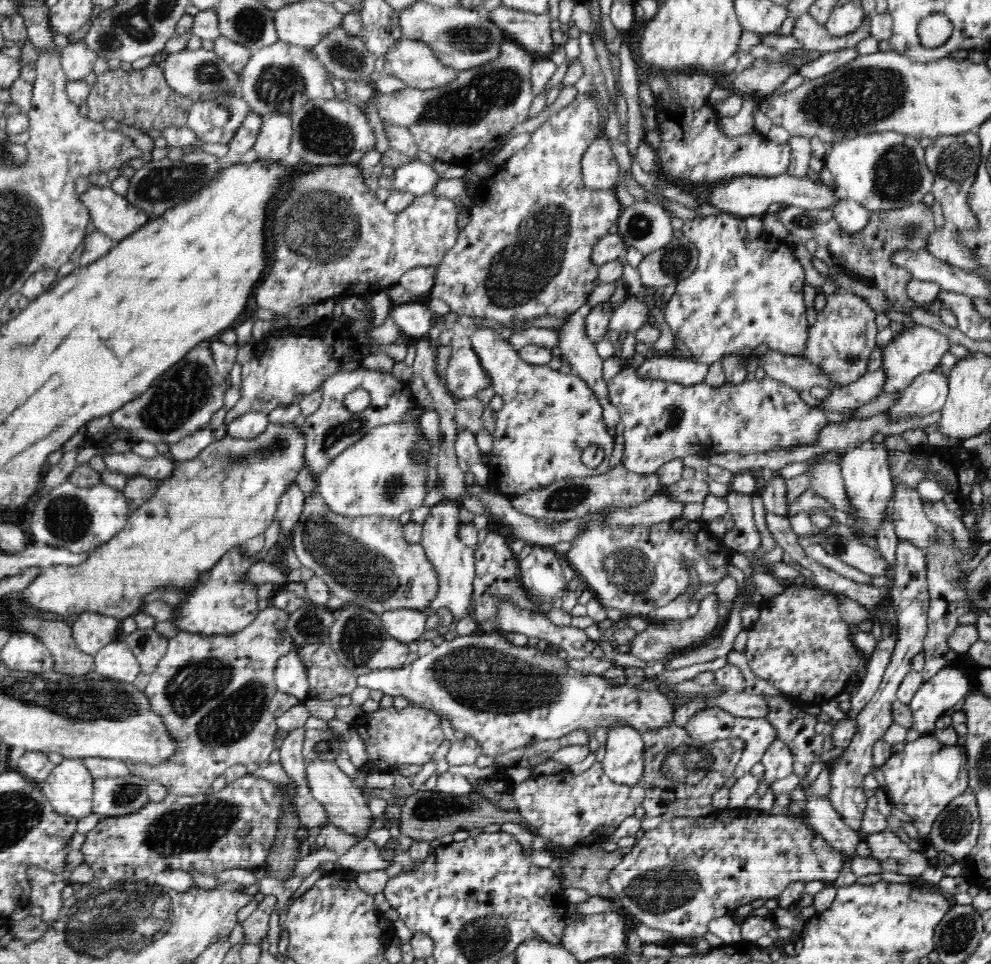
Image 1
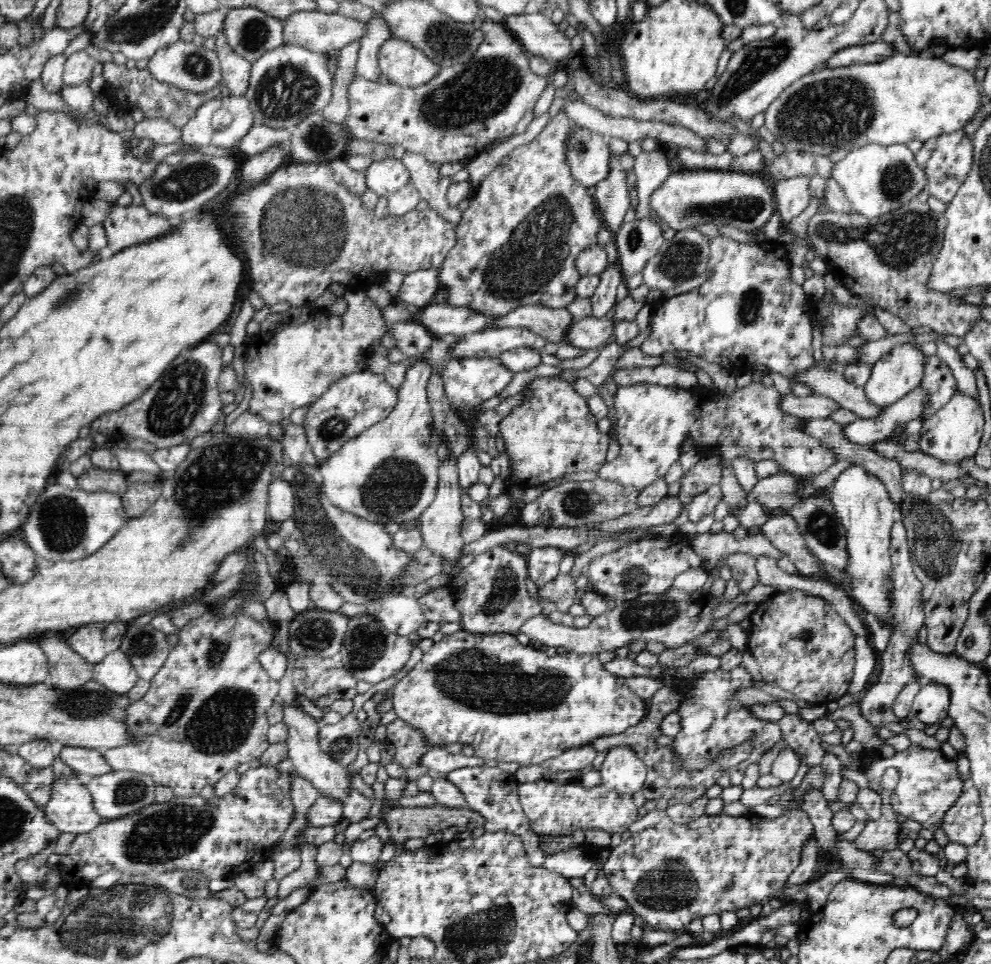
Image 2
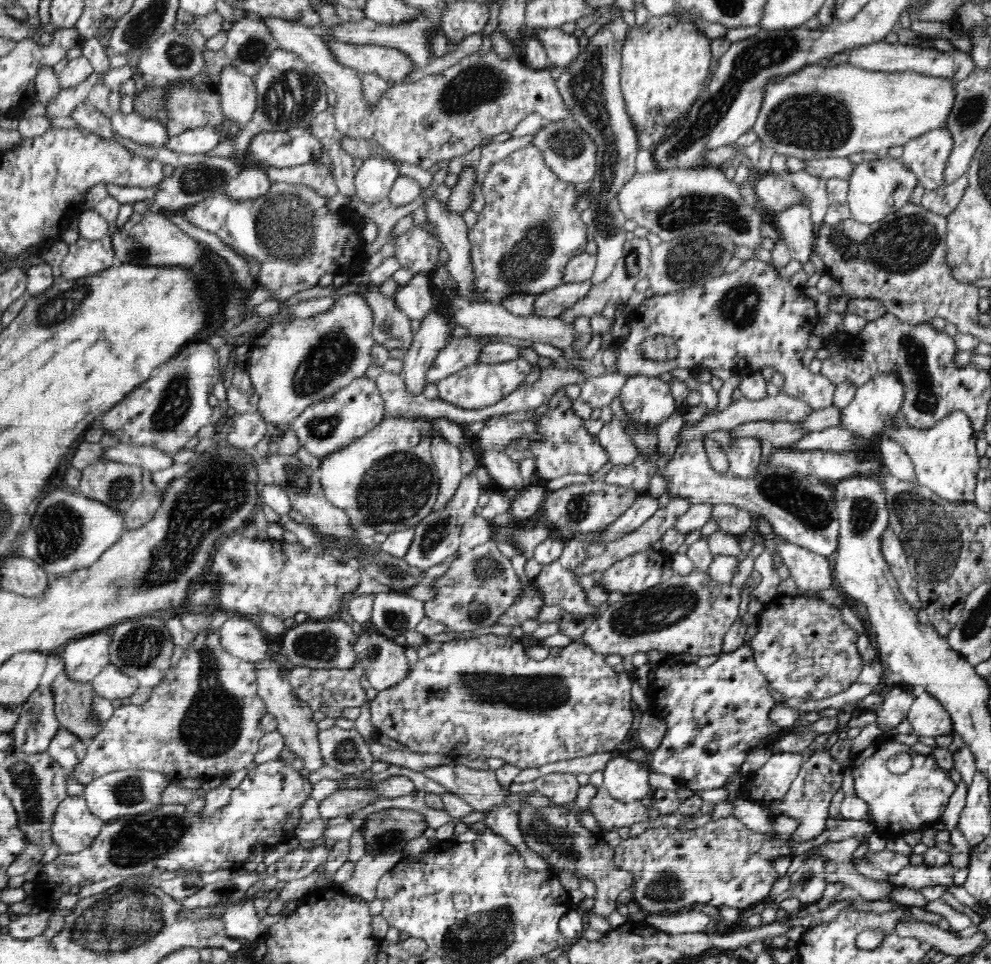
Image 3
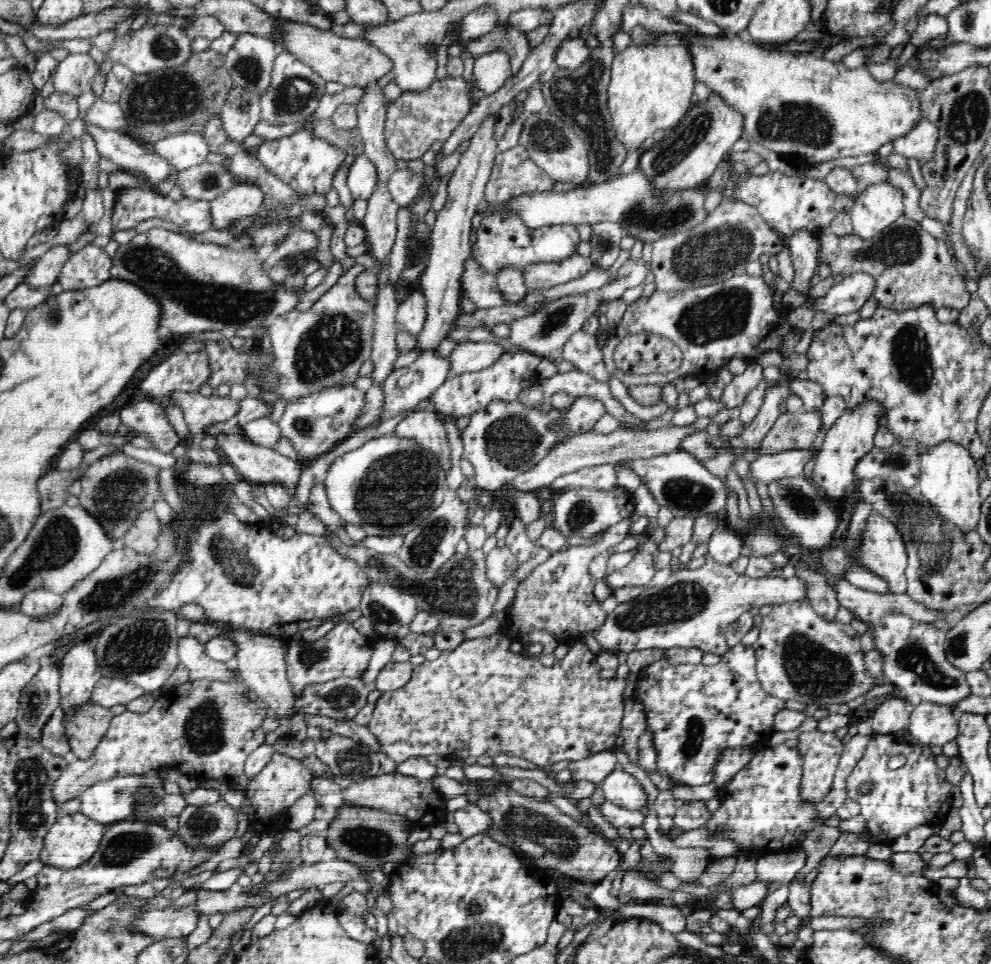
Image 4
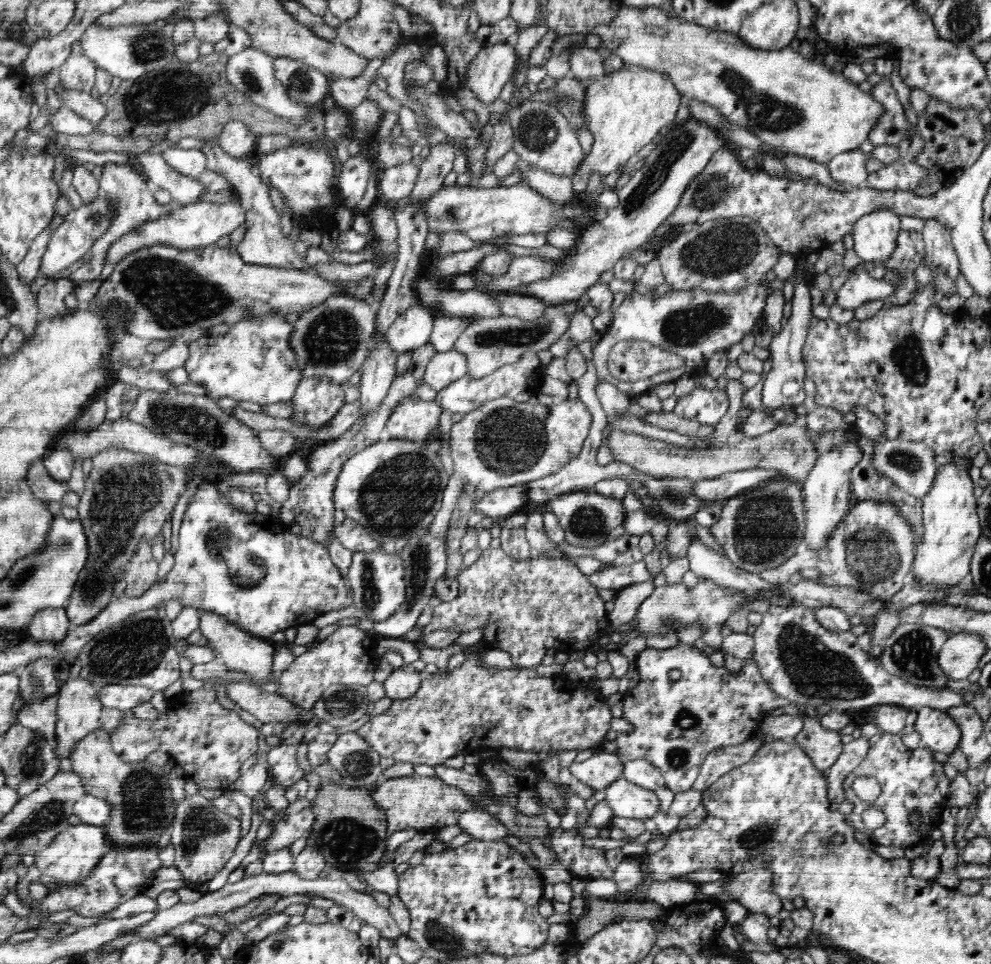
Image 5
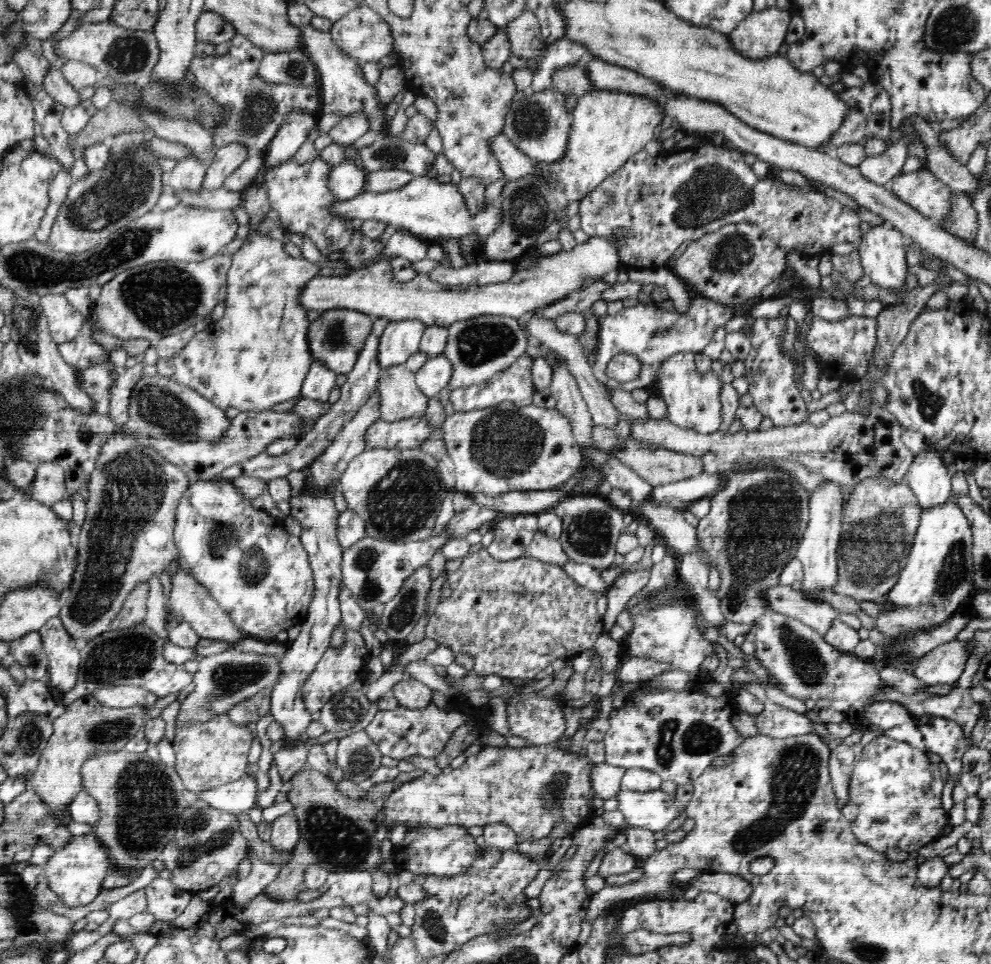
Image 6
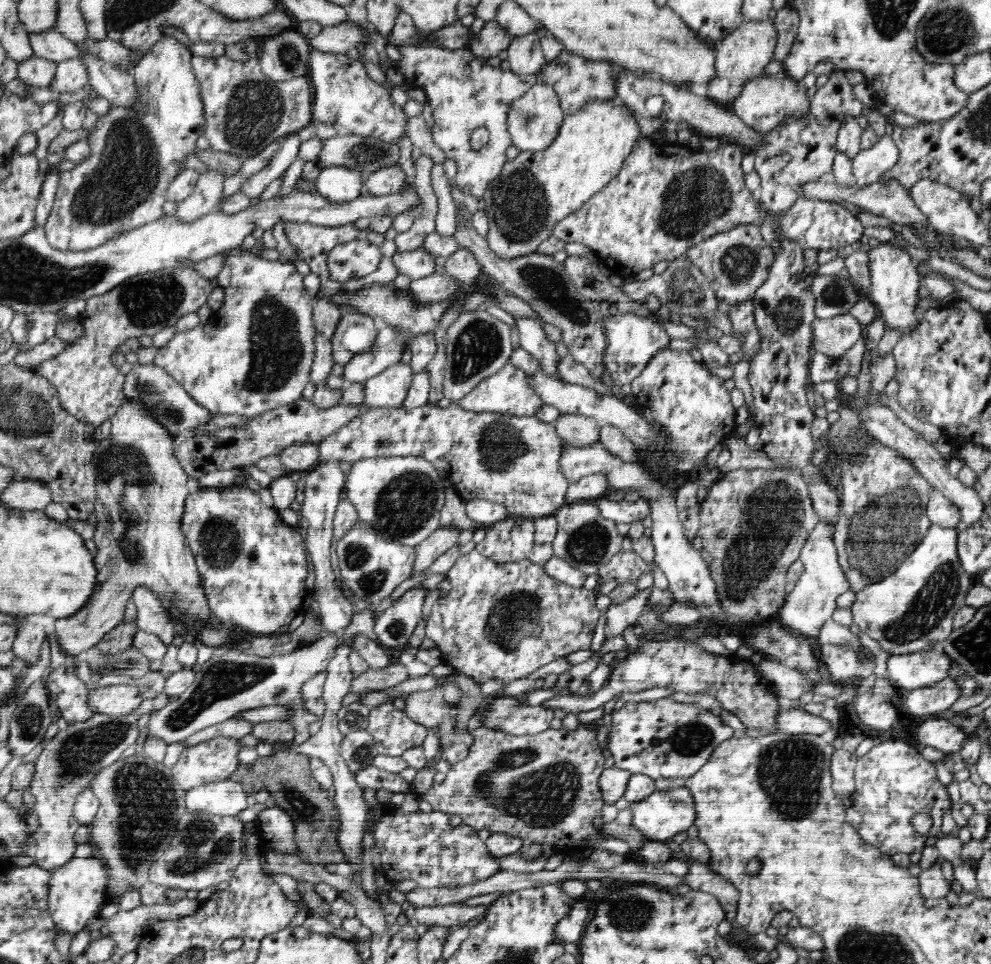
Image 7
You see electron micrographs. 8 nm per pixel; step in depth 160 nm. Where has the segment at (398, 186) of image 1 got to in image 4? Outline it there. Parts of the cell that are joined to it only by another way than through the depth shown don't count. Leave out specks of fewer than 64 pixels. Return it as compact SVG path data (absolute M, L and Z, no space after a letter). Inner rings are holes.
M363 154L354 159L347 176L347 186L354 201L366 203L368 198L372 198L376 190L377 174L374 163Z

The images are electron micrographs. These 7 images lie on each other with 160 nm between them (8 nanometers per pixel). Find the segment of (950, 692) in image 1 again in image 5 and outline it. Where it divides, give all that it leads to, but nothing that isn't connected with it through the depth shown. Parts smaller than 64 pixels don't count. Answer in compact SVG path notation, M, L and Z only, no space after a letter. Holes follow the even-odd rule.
M928 706L917 708L915 730L921 736L920 745L931 752L952 754L959 748L960 727L942 709L933 709Z

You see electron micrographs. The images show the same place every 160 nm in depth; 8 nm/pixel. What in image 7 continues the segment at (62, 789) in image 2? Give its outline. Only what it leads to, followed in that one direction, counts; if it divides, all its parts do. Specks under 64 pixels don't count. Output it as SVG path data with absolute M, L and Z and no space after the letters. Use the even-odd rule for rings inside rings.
M96 854L86 858L70 858L64 866L50 873L48 910L59 930L75 936L86 929L90 918L98 916L108 897L107 876L105 864Z

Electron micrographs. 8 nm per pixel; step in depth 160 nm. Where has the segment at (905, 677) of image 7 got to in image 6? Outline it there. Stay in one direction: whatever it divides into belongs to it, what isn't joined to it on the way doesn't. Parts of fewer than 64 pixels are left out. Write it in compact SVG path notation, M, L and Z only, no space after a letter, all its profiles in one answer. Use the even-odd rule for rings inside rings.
M952 640L929 650L917 660L914 677L928 687L956 683L962 676L969 652L965 642Z

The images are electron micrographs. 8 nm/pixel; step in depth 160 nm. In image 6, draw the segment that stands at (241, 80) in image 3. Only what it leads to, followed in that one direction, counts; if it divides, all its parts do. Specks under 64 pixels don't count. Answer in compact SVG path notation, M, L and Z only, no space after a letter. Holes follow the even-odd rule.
M233 143L215 150L213 161L208 164L203 178L203 187L206 191L223 188L224 180L230 176L250 156L249 150Z

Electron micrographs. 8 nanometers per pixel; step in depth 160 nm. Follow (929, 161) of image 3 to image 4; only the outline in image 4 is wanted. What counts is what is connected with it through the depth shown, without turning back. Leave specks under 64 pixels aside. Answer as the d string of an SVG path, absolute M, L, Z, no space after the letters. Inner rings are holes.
M922 119L918 120L914 130L910 130L904 138L896 138L892 144L898 154L920 162L933 159L936 142L938 142L938 127L930 120Z

